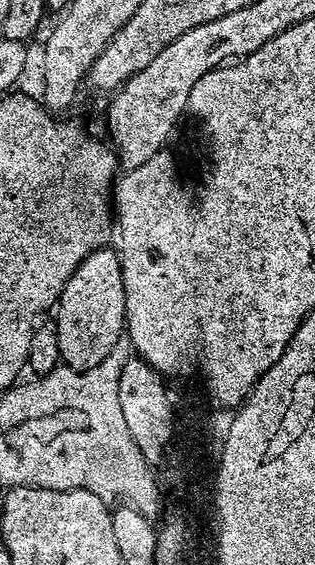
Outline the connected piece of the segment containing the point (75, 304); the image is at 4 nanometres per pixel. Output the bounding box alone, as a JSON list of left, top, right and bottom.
[55,247,125,372]

